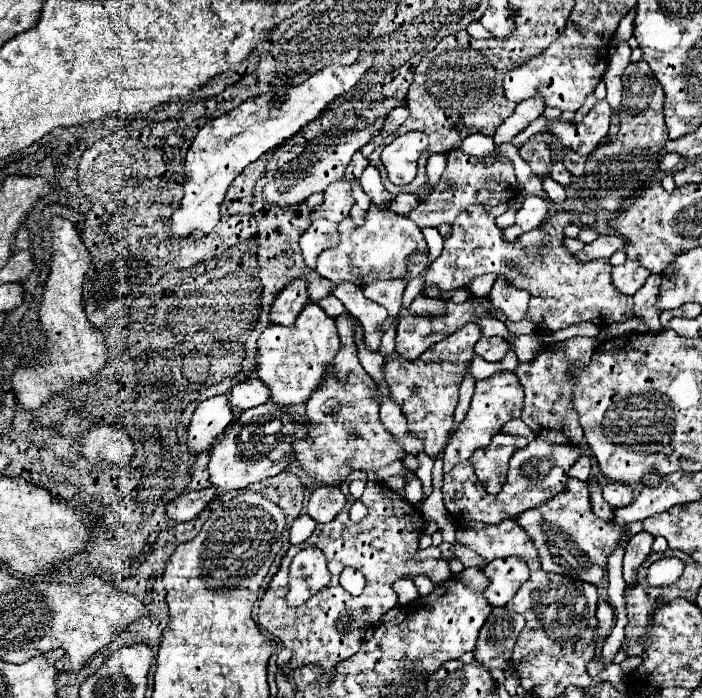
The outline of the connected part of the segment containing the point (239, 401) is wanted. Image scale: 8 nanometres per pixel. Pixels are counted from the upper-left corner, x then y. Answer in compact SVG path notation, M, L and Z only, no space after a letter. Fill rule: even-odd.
M251 376L247 382L239 382L229 390L229 404L235 412L243 412L265 402L269 402L269 392L265 392L265 384L261 384L257 376Z

